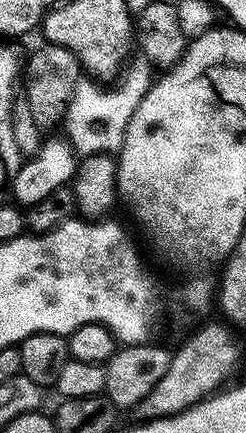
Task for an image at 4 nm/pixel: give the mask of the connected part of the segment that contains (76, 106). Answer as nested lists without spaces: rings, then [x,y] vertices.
[[[133,61],[128,64],[123,78],[116,85],[106,85],[104,82],[82,77],[75,89],[75,97],[71,97],[69,112],[63,120],[63,127],[68,131],[66,132],[68,141],[78,156],[120,152],[133,110],[149,92],[151,86],[149,74],[151,68],[148,63]]]

